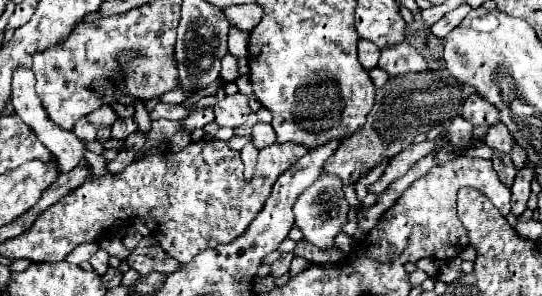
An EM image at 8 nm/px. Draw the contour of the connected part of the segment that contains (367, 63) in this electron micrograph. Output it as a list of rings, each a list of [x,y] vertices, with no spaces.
[[[359,40],[359,62],[365,70],[371,70],[377,66],[379,60],[379,48],[369,40]]]

